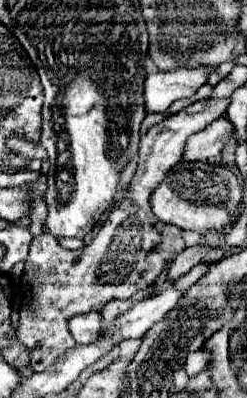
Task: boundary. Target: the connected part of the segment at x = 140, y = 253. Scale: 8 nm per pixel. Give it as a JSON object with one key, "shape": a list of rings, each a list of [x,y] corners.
{"shape":[[[231,98],[197,100],[181,112],[171,114],[163,122],[155,124],[145,136],[141,136],[139,164],[129,190],[119,202],[119,208],[109,212],[107,222],[89,246],[65,250],[49,232],[33,238],[21,276],[23,298],[17,326],[17,340],[29,350],[29,368],[33,372],[45,372],[53,360],[77,346],[73,334],[69,332],[69,318],[89,310],[99,310],[113,298],[125,300],[133,296],[137,290],[157,280],[165,260],[171,254],[185,250],[181,230],[171,224],[163,224],[157,220],[157,216],[153,216],[149,208],[149,196],[165,178],[165,174],[183,158],[187,138],[221,118],[229,102]]]}

